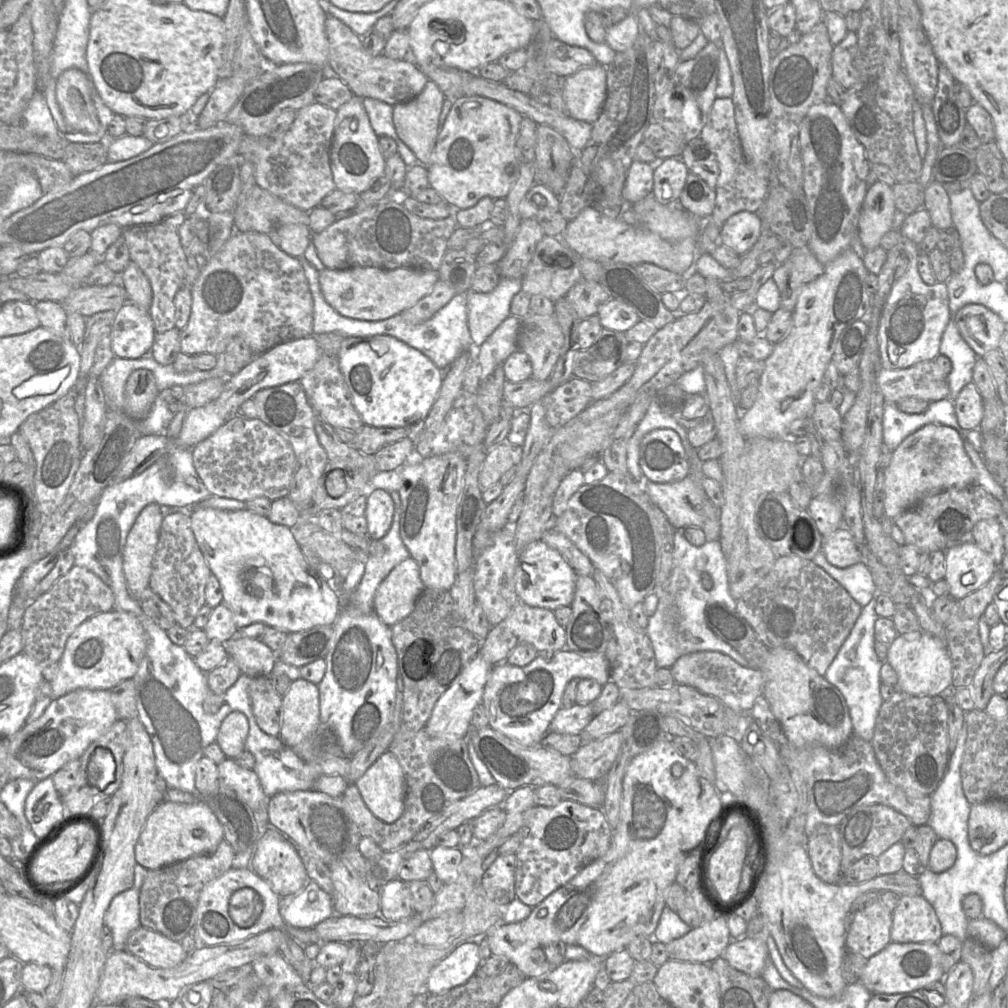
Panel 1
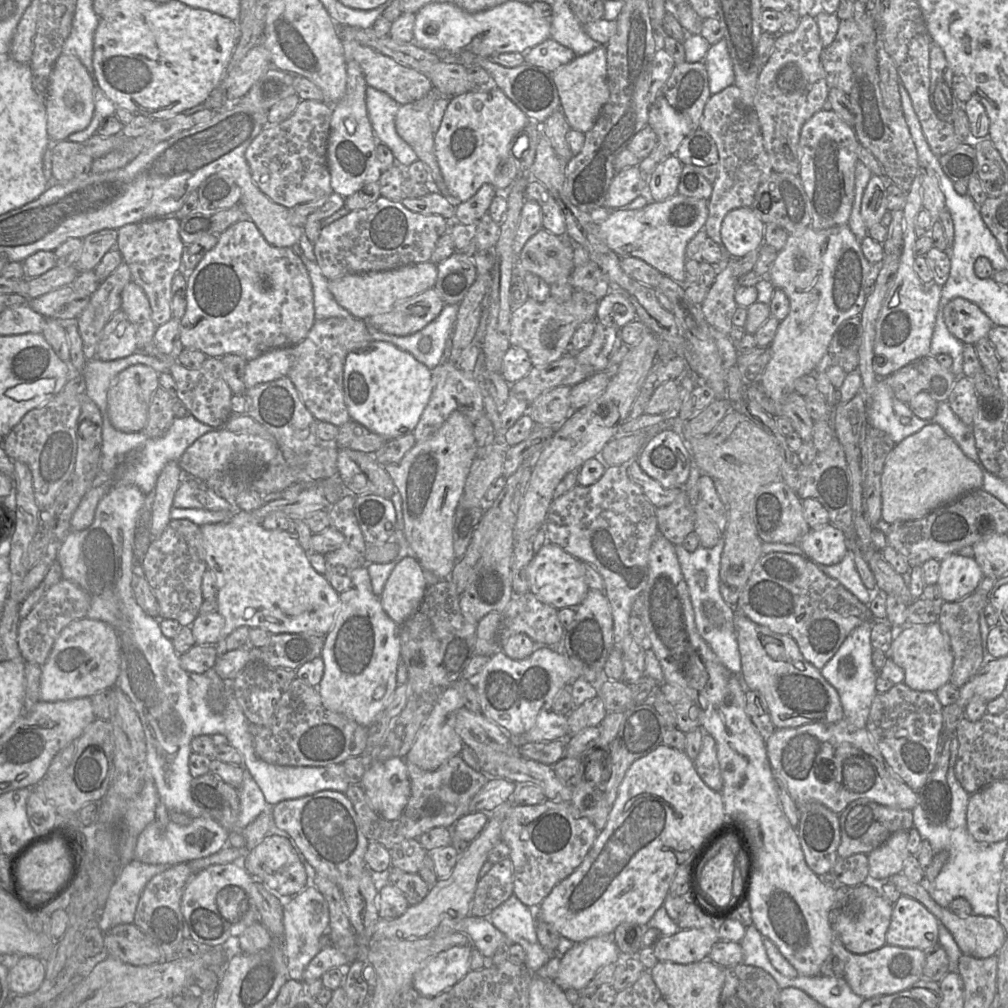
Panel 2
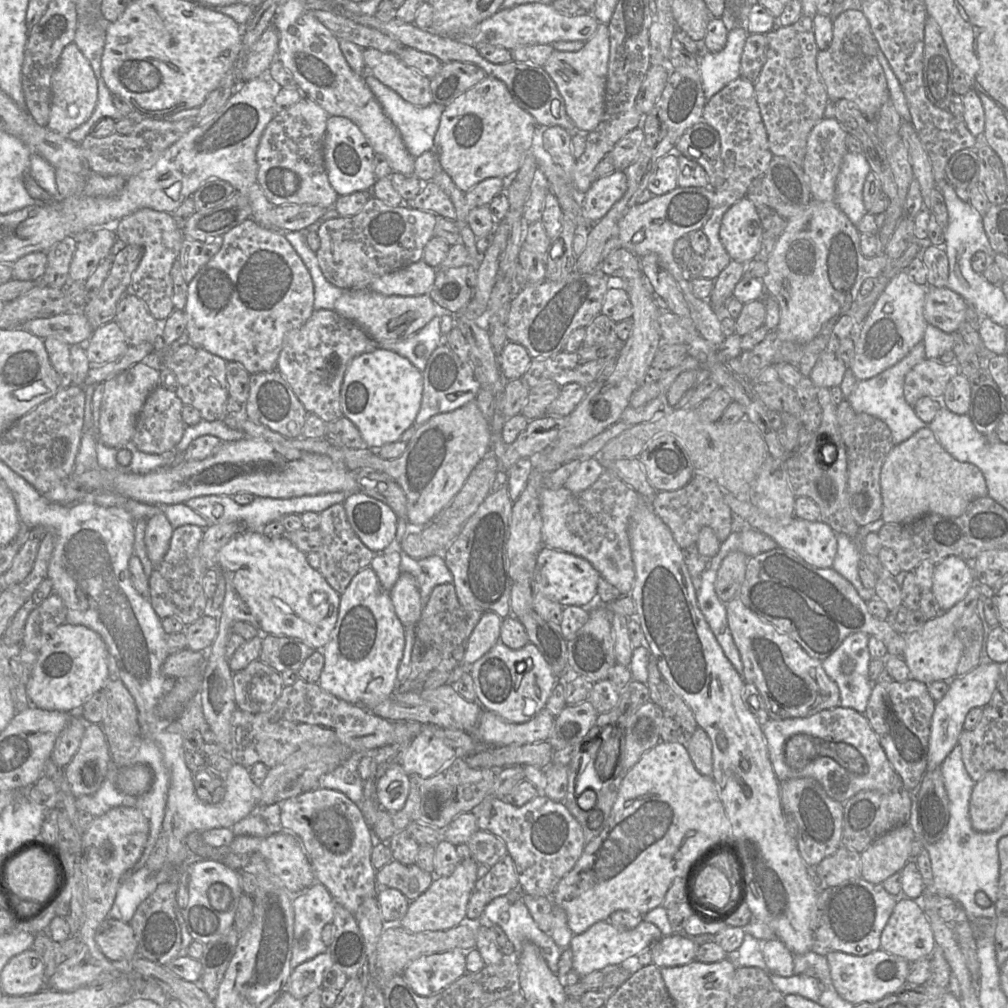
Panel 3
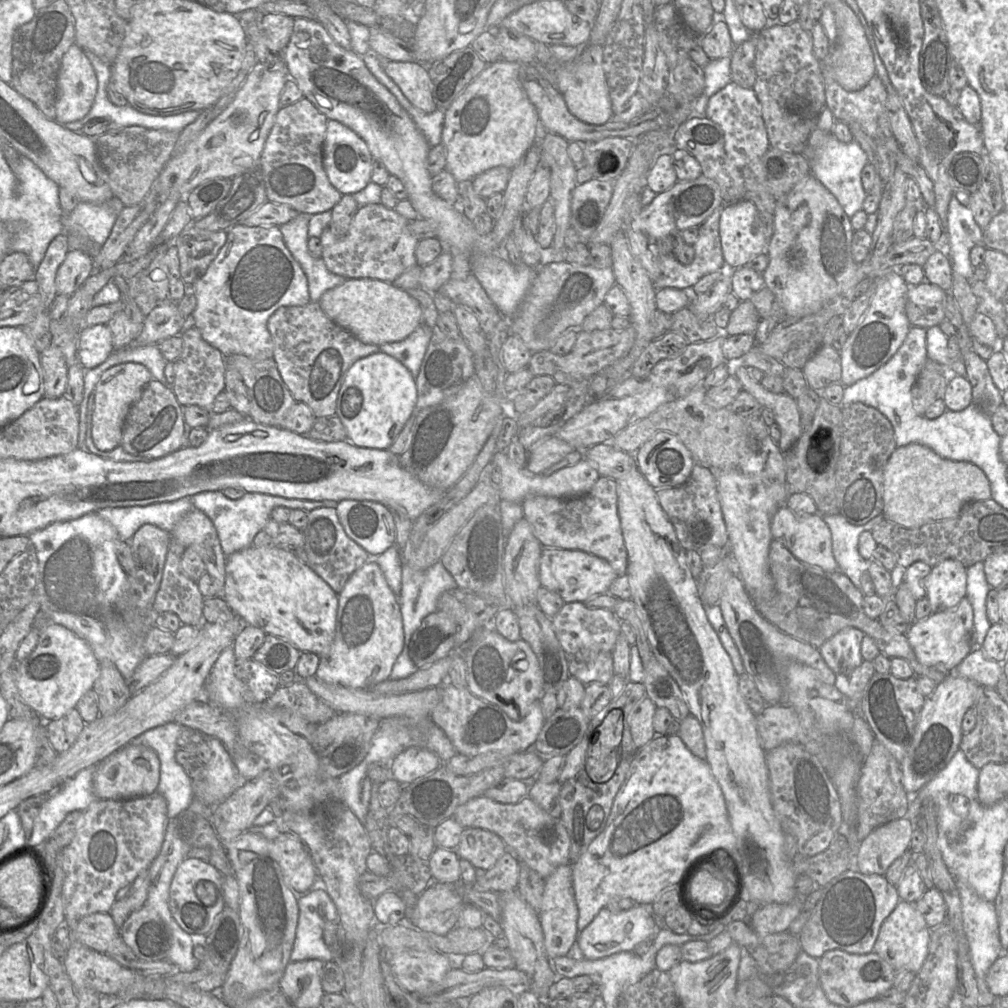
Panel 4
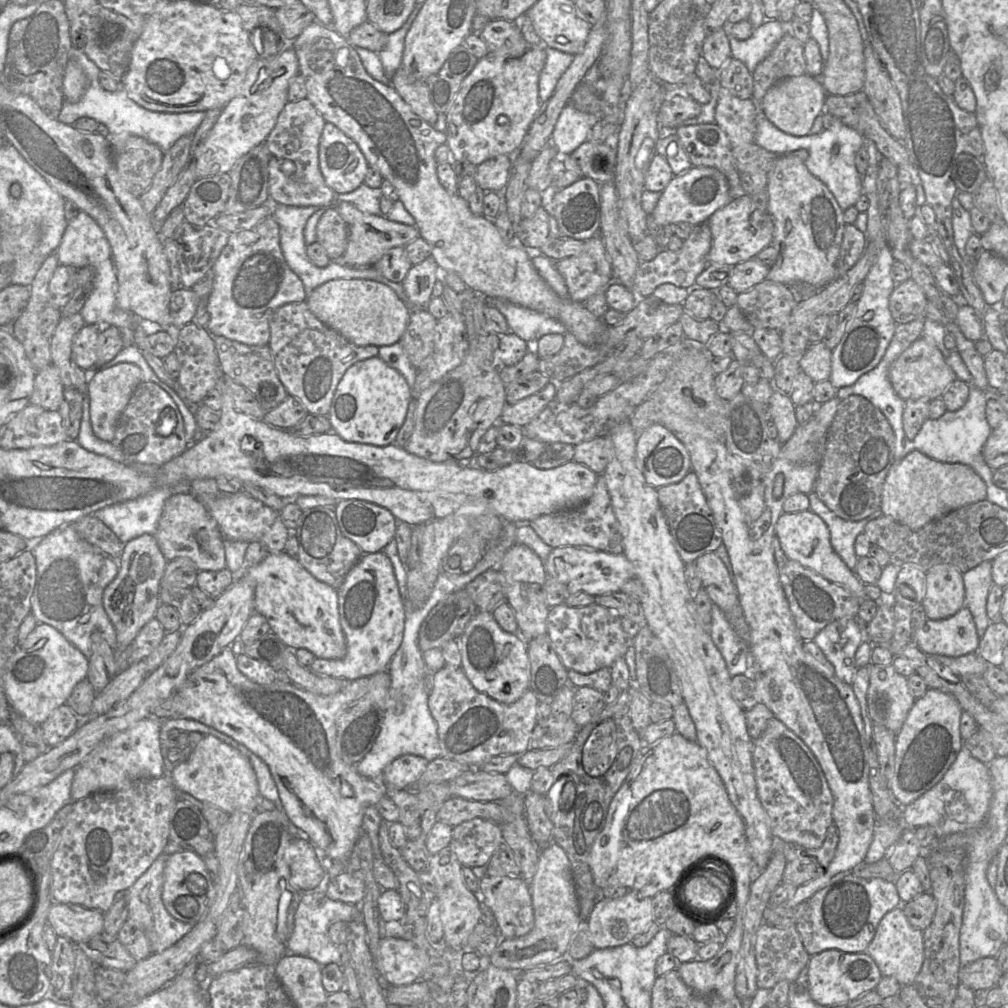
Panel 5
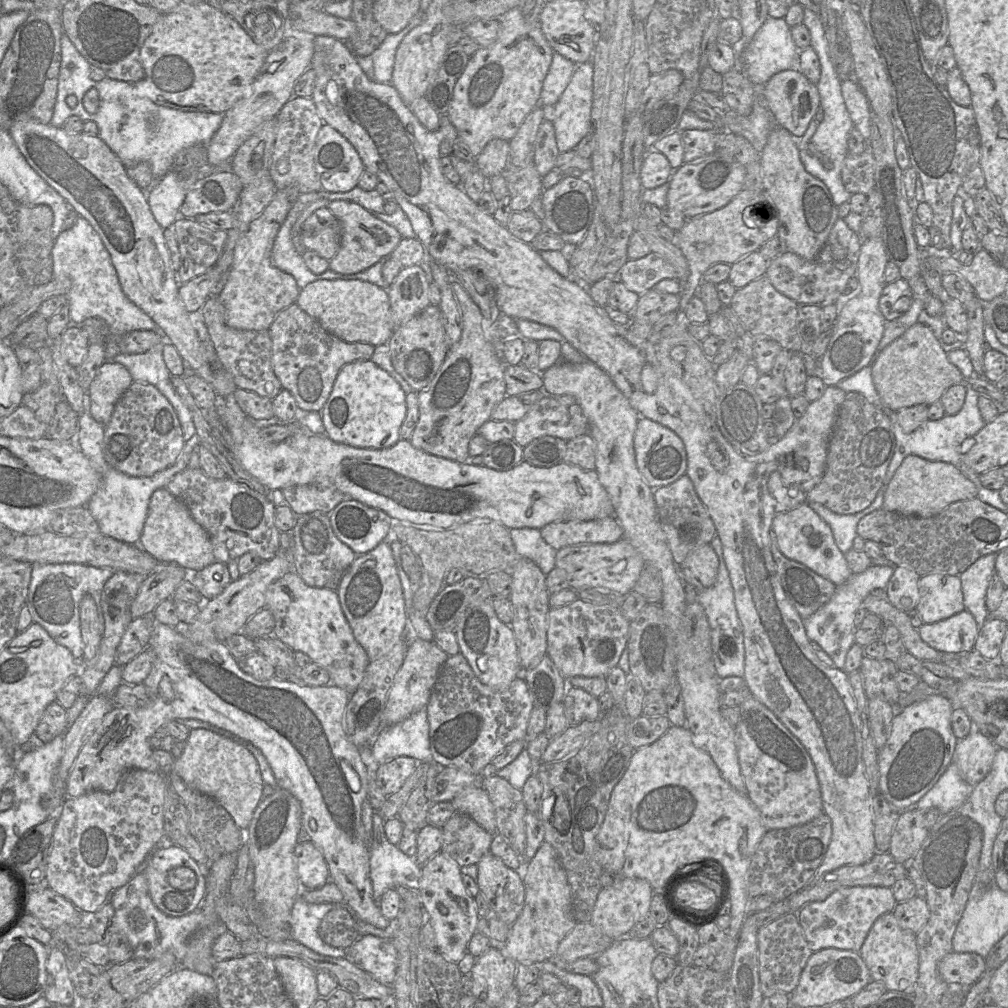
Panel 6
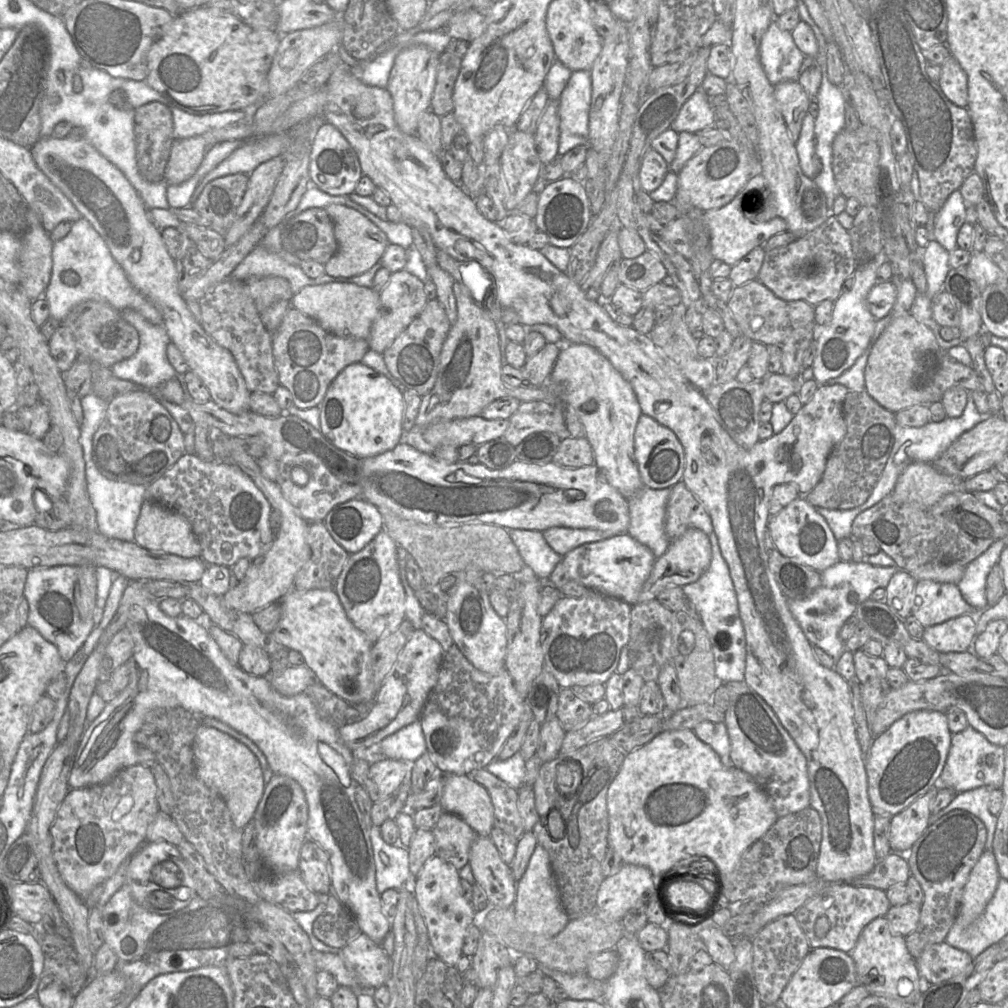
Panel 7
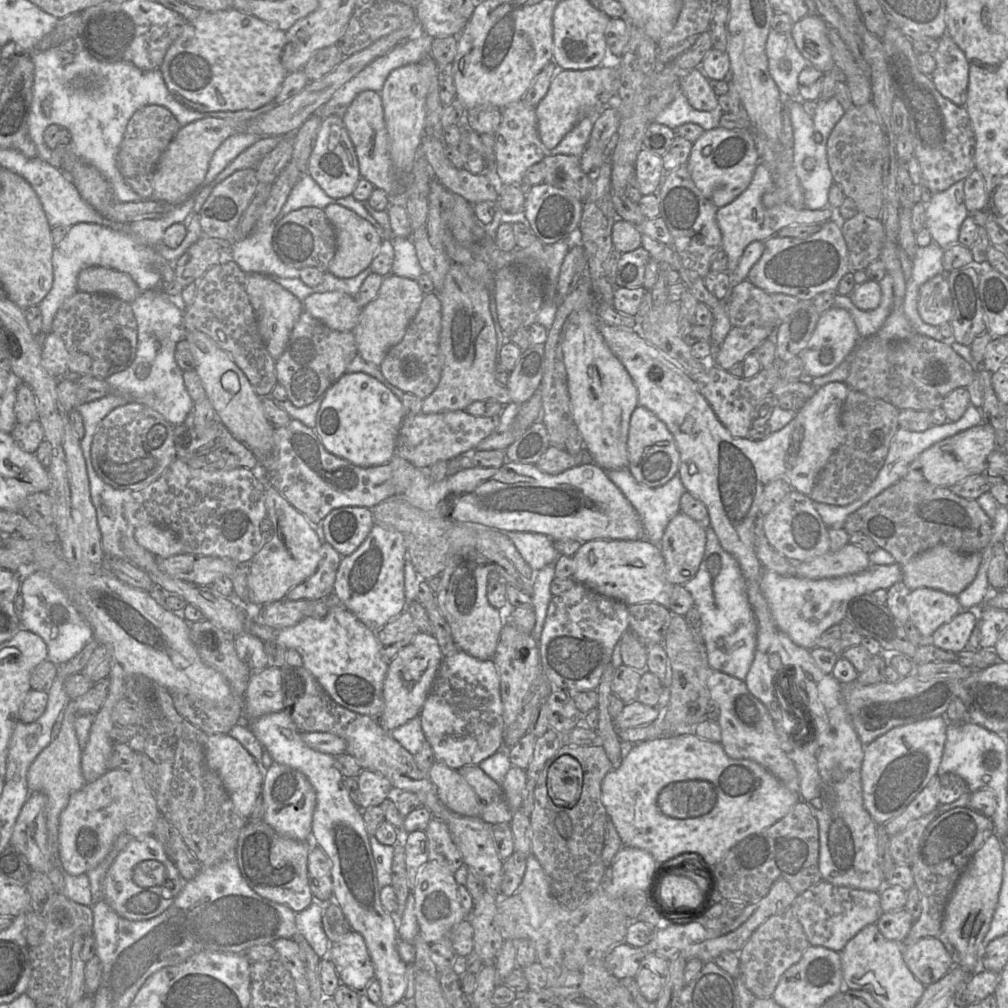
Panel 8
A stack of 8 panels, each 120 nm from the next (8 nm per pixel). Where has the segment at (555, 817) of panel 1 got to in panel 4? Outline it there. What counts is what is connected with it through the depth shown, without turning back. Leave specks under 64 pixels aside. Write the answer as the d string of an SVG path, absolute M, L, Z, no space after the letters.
M484 795L458 806L452 816L463 828L481 828L497 834L523 862L546 879L563 864L570 863L570 838L560 818L544 811L529 796L515 804L502 804Z

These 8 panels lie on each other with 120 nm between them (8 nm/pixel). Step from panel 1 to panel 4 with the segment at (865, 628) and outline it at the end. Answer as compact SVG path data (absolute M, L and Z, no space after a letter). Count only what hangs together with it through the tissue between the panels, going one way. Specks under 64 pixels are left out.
M854 627L840 630L820 648L820 654L835 674L835 686L847 696L857 713L860 702L861 642L865 633Z

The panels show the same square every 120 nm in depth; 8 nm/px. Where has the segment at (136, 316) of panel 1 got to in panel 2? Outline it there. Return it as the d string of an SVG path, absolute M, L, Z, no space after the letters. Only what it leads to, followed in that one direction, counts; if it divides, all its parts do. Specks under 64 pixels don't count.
M123 310L116 312L102 330L96 358L113 361L126 358L138 351L136 330Z

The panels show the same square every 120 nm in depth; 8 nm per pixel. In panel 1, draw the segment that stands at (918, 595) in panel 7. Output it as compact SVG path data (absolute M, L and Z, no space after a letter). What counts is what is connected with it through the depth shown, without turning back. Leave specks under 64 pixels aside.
M974 542L949 547L945 551L945 561L944 579L949 585L950 596L956 600L964 598L985 585L998 567L991 555L979 548Z

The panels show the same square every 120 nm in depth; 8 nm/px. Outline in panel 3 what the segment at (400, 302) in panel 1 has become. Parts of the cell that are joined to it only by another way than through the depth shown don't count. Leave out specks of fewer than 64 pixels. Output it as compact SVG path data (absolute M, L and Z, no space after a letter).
M423 259L375 279L369 289L384 295L419 296L429 293L437 269Z

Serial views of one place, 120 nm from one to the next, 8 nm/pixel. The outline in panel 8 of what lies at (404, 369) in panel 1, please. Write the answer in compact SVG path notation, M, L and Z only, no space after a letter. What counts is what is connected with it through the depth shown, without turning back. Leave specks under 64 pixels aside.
M362 372L345 373L325 392L314 430L331 454L363 468L381 466L395 455L404 417L401 399L377 379Z

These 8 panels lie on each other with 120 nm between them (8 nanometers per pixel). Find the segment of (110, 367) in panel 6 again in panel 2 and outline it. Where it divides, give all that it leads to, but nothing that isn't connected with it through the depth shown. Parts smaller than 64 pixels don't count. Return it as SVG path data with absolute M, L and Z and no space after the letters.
M136 364L121 371L107 393L108 416L112 426L125 433L140 432L147 423L148 409L159 385L159 373L144 364Z

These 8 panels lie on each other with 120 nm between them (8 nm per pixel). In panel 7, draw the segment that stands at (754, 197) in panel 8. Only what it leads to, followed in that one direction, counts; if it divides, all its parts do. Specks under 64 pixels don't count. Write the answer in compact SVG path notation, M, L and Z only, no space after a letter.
M757 174L748 179L728 204L703 212L703 223L710 236L711 254L714 259L733 266L756 247L763 246L770 237L787 230L786 222L780 217L767 222L757 221L756 214L763 208L768 192L765 178L762 174Z

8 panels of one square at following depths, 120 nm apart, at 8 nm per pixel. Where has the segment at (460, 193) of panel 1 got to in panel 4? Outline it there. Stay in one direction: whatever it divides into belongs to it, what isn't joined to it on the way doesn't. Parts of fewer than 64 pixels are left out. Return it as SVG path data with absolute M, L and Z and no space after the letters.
M504 59L487 64L485 69L445 110L441 135L446 151L445 169L453 175L457 183L473 180L477 175L497 166L512 169L520 162L530 147L538 140L542 141L544 129L540 126L535 106L527 97L520 82L520 68L520 63Z

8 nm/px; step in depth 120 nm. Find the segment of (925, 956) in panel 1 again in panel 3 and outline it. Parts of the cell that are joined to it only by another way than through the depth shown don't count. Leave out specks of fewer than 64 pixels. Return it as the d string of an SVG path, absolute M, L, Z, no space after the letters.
M882 949L864 956L833 951L828 953L826 958L836 992L842 999L854 1005L863 1002L877 1002L888 995L893 995L906 982L910 964L904 958Z

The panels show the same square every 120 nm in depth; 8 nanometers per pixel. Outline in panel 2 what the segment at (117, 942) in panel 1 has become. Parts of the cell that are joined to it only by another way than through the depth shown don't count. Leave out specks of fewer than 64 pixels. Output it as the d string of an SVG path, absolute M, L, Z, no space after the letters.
M133 859L121 867L110 889L98 926L103 933L119 924L132 924L142 892L147 883L170 865L148 864Z

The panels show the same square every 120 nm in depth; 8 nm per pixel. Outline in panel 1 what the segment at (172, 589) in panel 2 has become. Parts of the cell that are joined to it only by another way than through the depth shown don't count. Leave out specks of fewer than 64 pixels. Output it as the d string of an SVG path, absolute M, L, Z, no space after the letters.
M181 512L165 515L153 559L150 588L170 606L176 623L182 628L191 626L201 607L206 604L205 588L211 574L196 542L190 515Z

